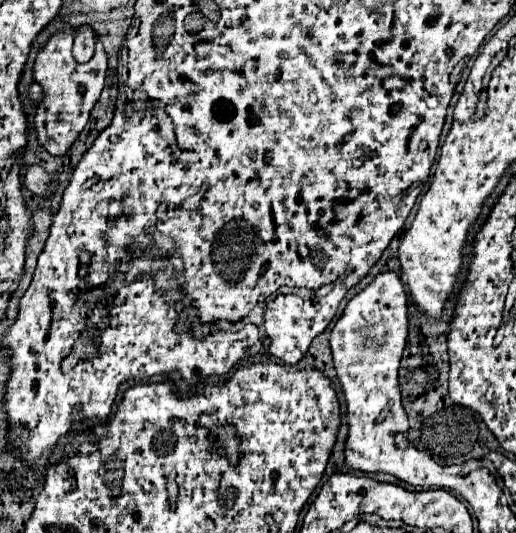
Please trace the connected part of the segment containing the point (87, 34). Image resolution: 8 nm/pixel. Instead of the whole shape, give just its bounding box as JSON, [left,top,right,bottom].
[74,26,96,62]

